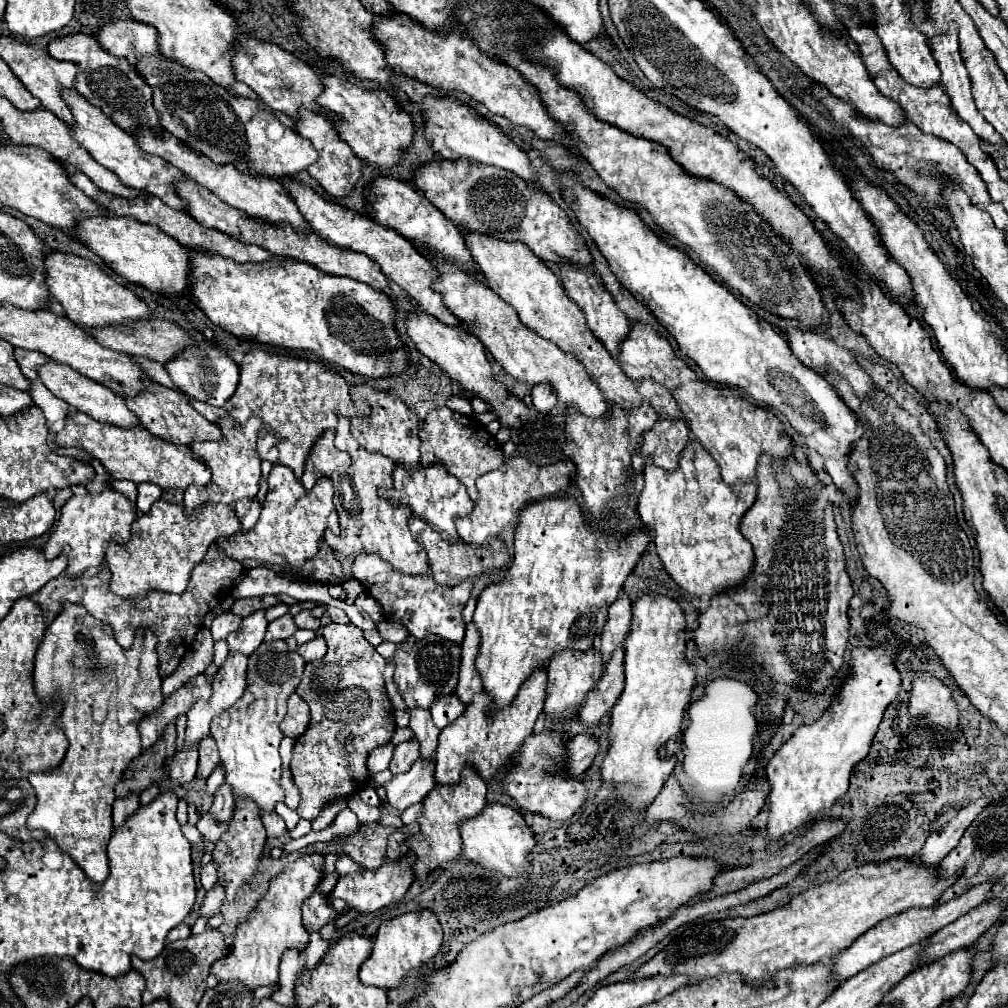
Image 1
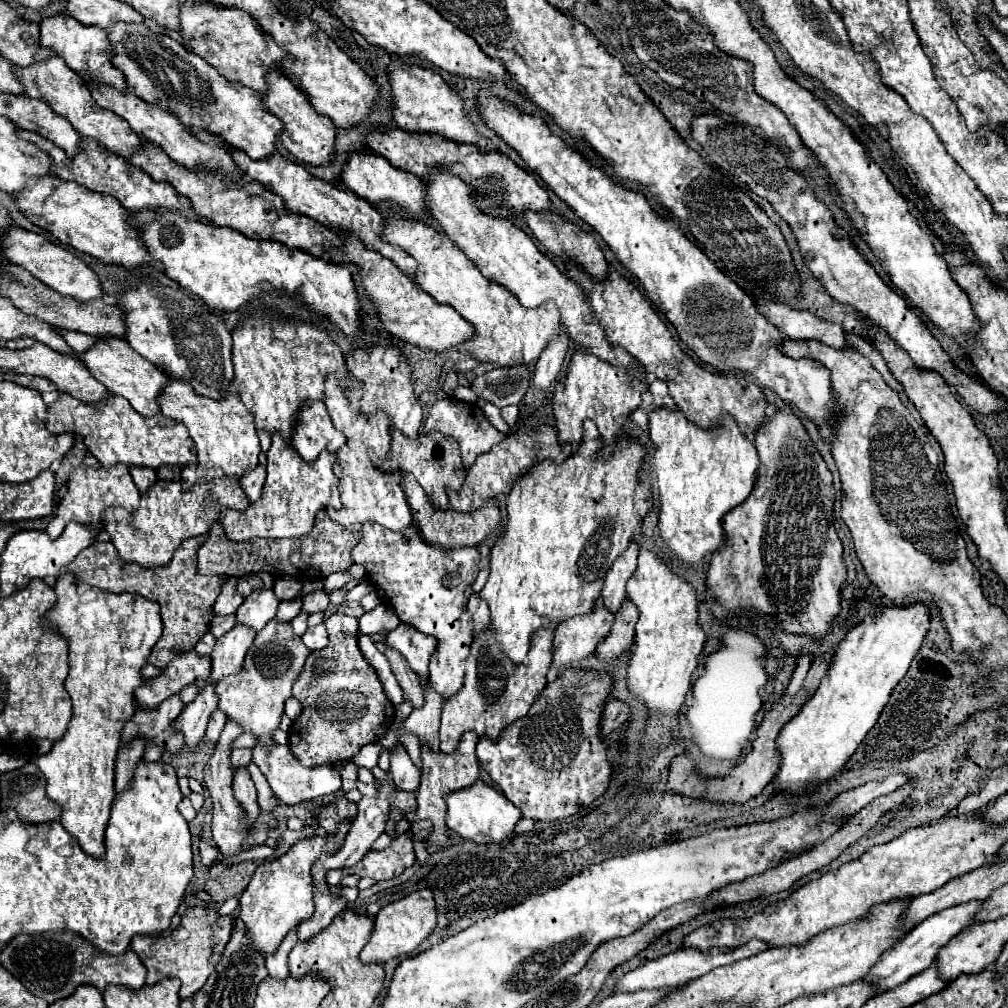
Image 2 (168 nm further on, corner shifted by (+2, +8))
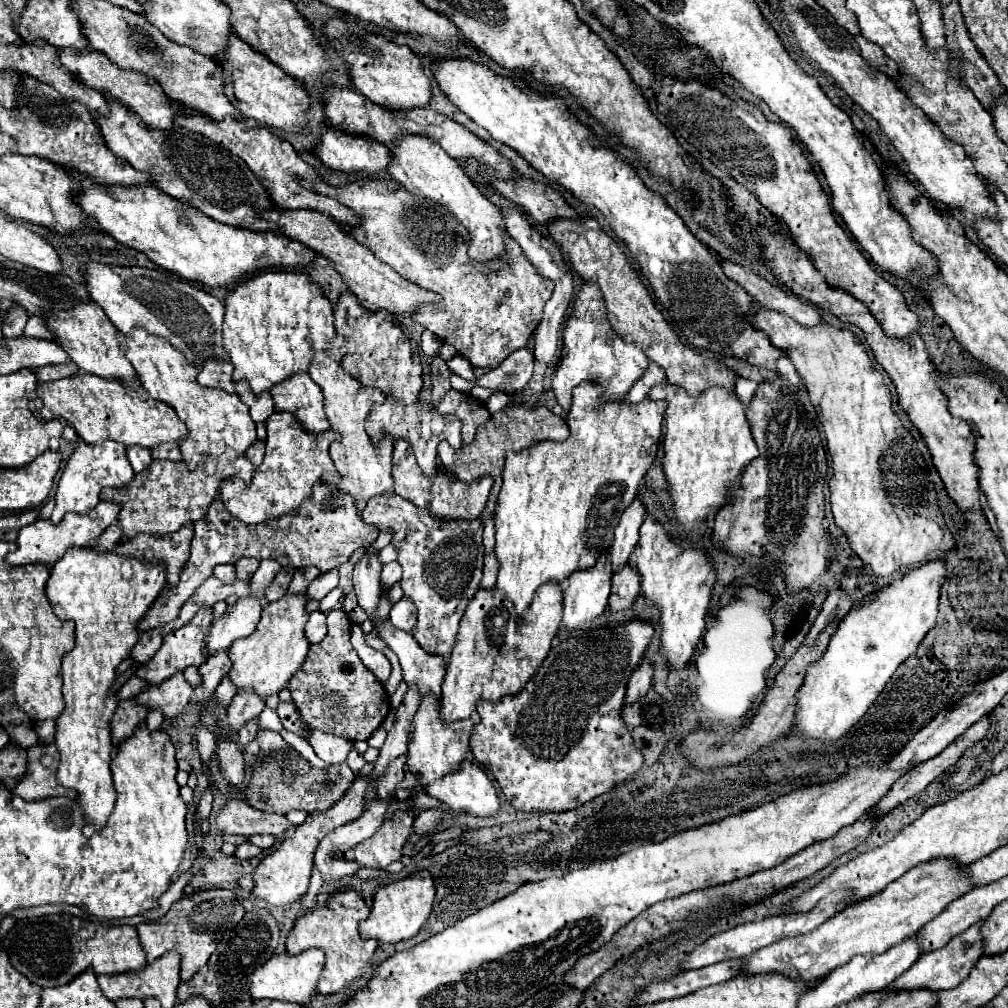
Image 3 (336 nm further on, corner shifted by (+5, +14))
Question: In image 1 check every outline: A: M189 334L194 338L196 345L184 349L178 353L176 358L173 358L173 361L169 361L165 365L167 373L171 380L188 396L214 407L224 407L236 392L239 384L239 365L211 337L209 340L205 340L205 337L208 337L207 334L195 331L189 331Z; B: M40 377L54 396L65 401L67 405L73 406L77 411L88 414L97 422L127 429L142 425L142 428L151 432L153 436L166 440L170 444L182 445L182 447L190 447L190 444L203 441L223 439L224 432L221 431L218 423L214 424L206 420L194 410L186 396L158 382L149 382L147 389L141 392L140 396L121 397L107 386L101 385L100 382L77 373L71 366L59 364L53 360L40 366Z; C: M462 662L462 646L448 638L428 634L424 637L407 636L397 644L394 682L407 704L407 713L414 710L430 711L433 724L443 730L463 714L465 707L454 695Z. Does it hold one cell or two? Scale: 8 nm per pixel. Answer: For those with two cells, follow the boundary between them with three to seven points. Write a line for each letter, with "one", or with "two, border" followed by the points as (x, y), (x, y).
A: one
B: two, border (125, 397), (124, 402), (141, 424)
C: two, border (453, 695), (445, 695), (439, 698), (429, 708), (430, 710)

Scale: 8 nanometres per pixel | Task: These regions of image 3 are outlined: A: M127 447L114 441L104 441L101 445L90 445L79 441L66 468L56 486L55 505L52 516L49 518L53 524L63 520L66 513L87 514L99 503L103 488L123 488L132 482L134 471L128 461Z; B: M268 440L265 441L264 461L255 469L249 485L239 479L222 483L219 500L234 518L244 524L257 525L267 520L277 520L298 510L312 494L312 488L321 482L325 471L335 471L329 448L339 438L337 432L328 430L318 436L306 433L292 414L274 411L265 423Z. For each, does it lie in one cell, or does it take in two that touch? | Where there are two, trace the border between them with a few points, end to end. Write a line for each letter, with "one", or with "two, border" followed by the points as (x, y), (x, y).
A: one
B: one

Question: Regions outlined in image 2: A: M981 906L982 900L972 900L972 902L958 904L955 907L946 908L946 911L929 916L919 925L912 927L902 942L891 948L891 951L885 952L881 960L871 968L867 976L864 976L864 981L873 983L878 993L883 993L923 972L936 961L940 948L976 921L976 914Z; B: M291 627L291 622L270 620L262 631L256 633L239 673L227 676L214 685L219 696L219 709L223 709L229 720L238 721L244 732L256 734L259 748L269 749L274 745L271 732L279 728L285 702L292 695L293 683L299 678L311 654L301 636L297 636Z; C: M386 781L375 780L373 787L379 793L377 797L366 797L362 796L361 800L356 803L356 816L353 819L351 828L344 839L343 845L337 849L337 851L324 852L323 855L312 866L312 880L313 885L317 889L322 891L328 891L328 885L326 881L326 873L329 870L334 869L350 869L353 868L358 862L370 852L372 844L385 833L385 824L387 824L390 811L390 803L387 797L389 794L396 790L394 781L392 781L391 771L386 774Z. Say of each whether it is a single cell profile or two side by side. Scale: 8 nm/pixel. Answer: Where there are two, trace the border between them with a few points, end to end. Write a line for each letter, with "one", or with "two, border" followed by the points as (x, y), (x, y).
A: one
B: one
C: one

